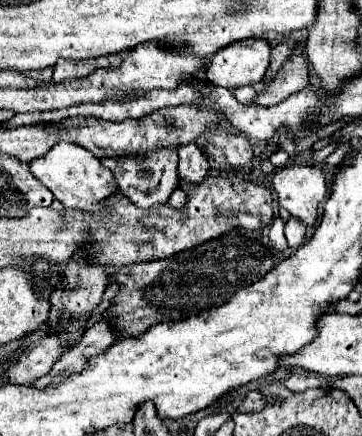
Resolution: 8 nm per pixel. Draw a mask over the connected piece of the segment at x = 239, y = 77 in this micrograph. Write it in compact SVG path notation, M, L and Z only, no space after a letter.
M249 38L217 50L207 68L207 78L215 86L231 90L261 82L267 66L269 42L263 38Z

